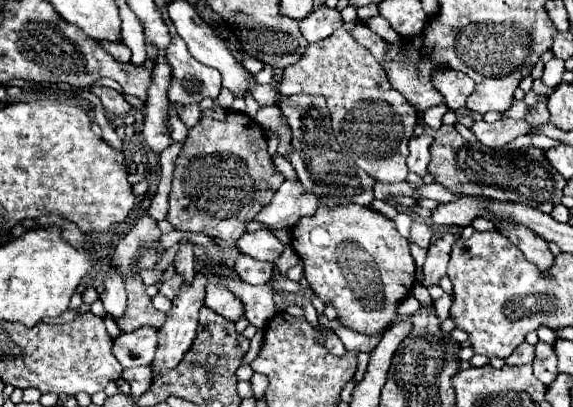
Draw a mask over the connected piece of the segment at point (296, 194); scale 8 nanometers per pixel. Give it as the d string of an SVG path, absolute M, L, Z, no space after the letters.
M285 181L273 195L271 203L257 213L255 221L275 231L291 229L301 217L313 215L317 203L317 197L307 193L299 181Z

